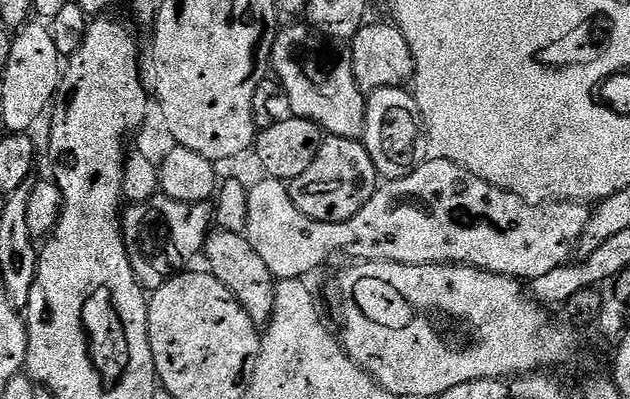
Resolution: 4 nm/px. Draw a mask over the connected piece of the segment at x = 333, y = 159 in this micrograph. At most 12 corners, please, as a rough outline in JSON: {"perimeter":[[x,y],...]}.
{"perimeter":[[326,136],[287,188],[316,221],[343,223],[377,194],[360,140]]}

